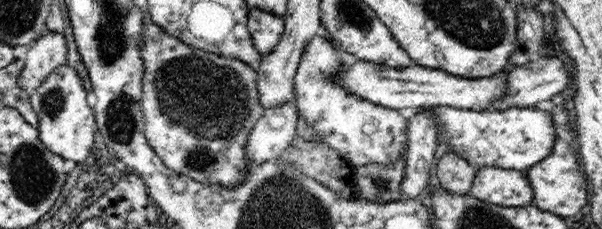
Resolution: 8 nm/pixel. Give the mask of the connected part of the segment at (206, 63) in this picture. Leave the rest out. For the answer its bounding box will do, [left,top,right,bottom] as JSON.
[139,16,265,192]

